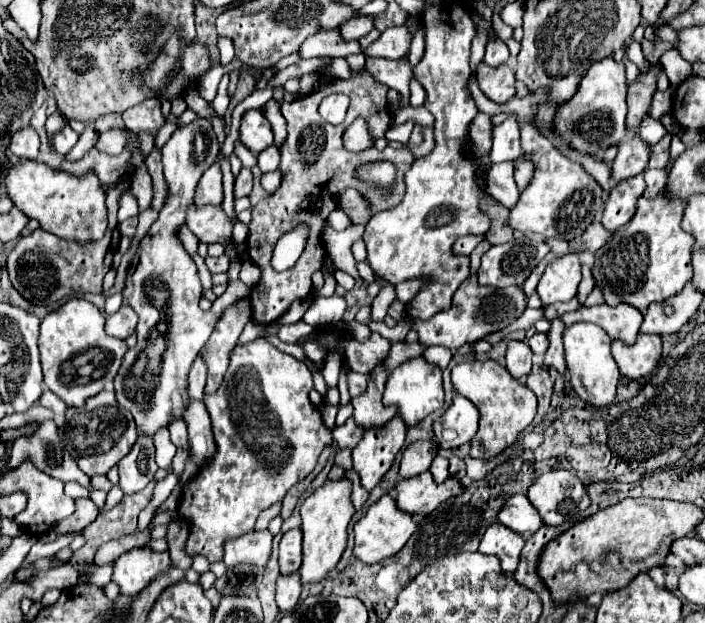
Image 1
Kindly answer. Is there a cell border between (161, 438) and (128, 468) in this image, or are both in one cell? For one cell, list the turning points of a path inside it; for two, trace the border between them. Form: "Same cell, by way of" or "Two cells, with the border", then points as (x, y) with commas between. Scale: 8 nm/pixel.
Two cells, with the border (152, 436), (154, 446), (156, 449), (155, 459), (158, 468)

